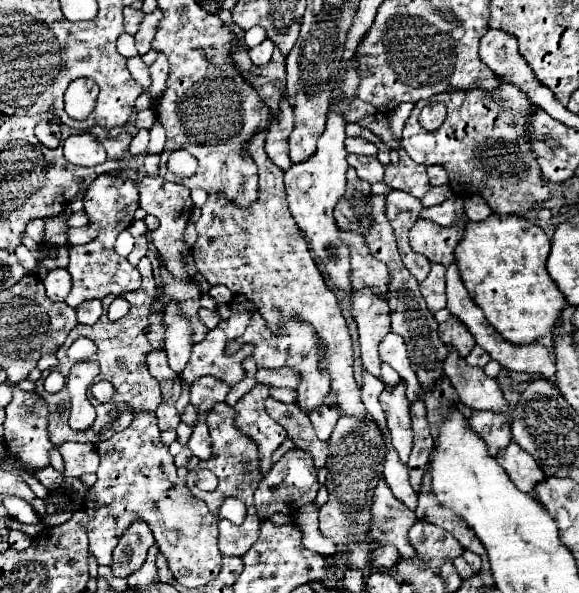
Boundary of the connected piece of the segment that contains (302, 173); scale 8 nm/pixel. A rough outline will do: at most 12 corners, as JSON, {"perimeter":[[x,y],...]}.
{"perimeter":[[351,60],[317,152],[285,172],[291,216],[335,288],[353,292],[333,208],[347,188]]}

